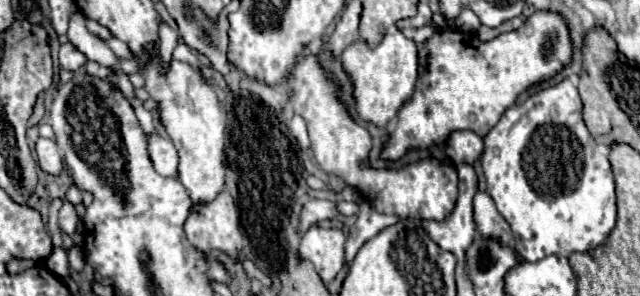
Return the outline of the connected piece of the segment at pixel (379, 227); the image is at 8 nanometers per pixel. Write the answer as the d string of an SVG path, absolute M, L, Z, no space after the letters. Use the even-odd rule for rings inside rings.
M366 200L360 204L360 214L356 224L350 228L348 240L346 240L346 262L352 262L356 252L360 250L360 246L364 242L368 242L370 238L374 238L378 232L382 232L384 228L396 224L398 218L396 216L388 216L388 214L378 214L372 204Z

